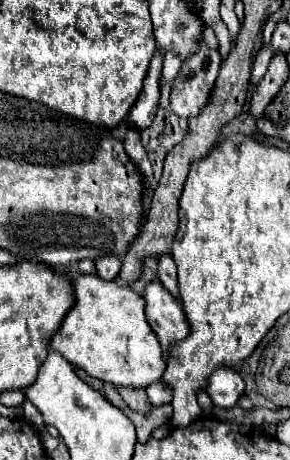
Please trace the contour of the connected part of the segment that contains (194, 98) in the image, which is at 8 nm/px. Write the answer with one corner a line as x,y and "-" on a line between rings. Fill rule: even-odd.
202,42
200,54
196,54
196,58
192,58
192,62
182,70
184,82
180,82
180,86
176,86
176,80
172,82
170,106
178,118
190,120
198,116
212,98
220,70
220,54
216,50
208,50

